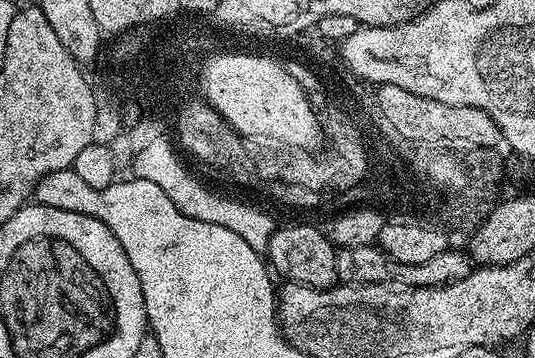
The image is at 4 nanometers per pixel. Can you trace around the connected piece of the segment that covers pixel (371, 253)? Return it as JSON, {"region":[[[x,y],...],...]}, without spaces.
{"region":[[[379,245],[358,246],[356,248],[340,248],[336,252],[336,277],[341,283],[357,286],[445,286],[454,280],[462,280],[470,276],[474,263],[462,249],[449,248],[438,252],[434,260],[426,260],[426,264],[402,264],[394,260]]]}

